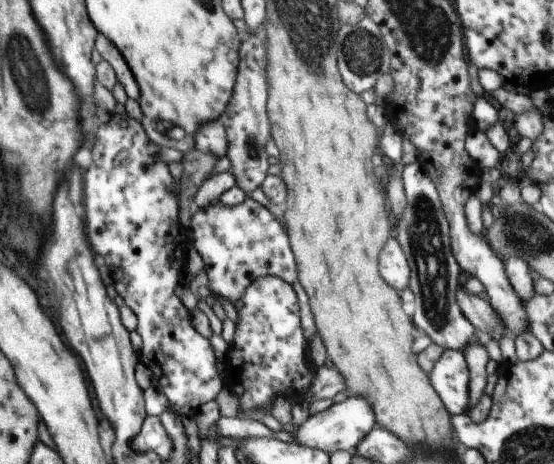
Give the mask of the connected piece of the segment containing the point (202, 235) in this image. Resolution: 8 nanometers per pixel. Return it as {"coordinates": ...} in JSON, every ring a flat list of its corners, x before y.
{"coordinates":[[248,198,241,205,225,207,220,201,205,203,199,211,192,216,191,231,193,232,193,245,203,259,204,270,209,278,209,290,221,299,231,304,245,295,245,289,255,279,274,276,295,289,298,301,302,331,305,339,310,343,317,335,315,321,309,309,307,295,299,283,295,259,289,247,289,237,281,219,270,213,267,207]]}

